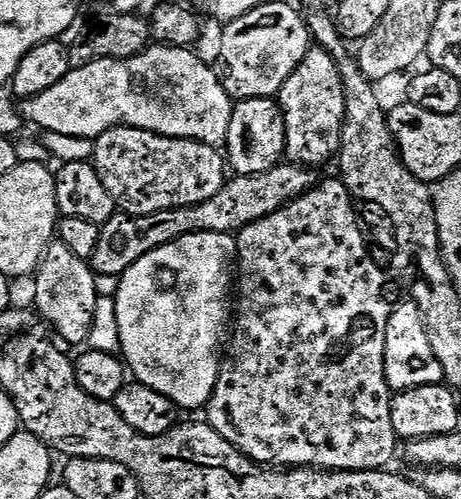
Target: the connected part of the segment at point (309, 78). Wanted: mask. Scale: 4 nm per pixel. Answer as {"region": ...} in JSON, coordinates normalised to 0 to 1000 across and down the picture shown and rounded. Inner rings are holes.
{"region":[[[679,92],[672,94],[670,106],[657,116],[657,124],[649,124],[644,138],[631,148],[631,156],[623,156],[623,164],[607,180],[605,206],[610,212],[610,226],[618,238],[618,321],[629,329],[644,329],[653,337],[668,337],[672,341],[694,339],[694,329],[705,329],[714,319],[729,315],[740,303],[740,255],[748,242],[748,182],[744,180],[744,164],[735,156],[735,140],[731,126],[722,122],[718,112],[709,108],[698,96]]]}

